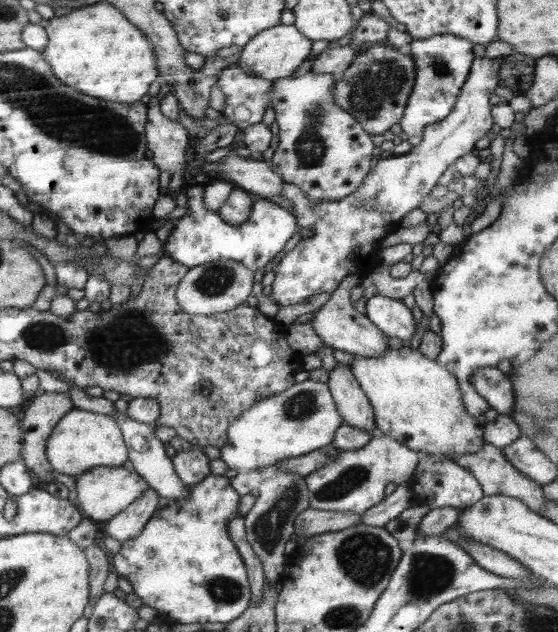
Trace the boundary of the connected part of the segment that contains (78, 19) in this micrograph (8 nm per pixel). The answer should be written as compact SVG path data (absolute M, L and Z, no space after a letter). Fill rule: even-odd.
M101 1L58 13L45 27L49 43L43 52L58 80L88 96L117 103L138 102L160 76L152 41L120 9Z

